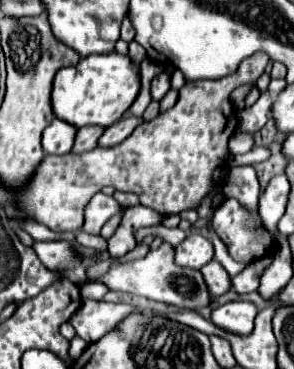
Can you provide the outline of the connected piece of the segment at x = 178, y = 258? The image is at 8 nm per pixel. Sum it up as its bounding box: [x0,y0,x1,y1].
[175,233,213,269]

